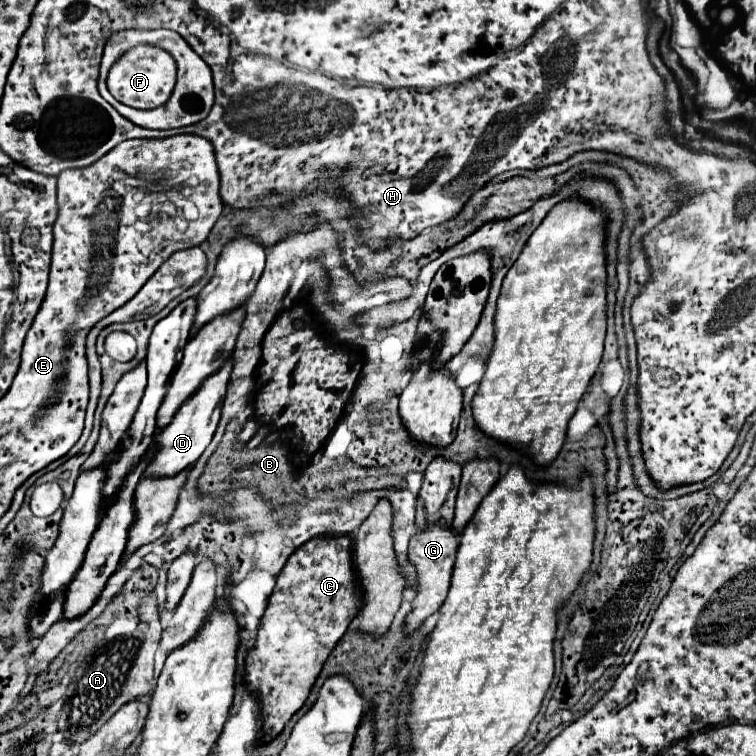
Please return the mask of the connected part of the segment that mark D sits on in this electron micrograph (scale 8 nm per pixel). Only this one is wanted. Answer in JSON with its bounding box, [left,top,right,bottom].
[143,359,231,479]

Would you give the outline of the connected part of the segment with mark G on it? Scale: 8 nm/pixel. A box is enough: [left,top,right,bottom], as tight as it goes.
[405,527,459,635]

